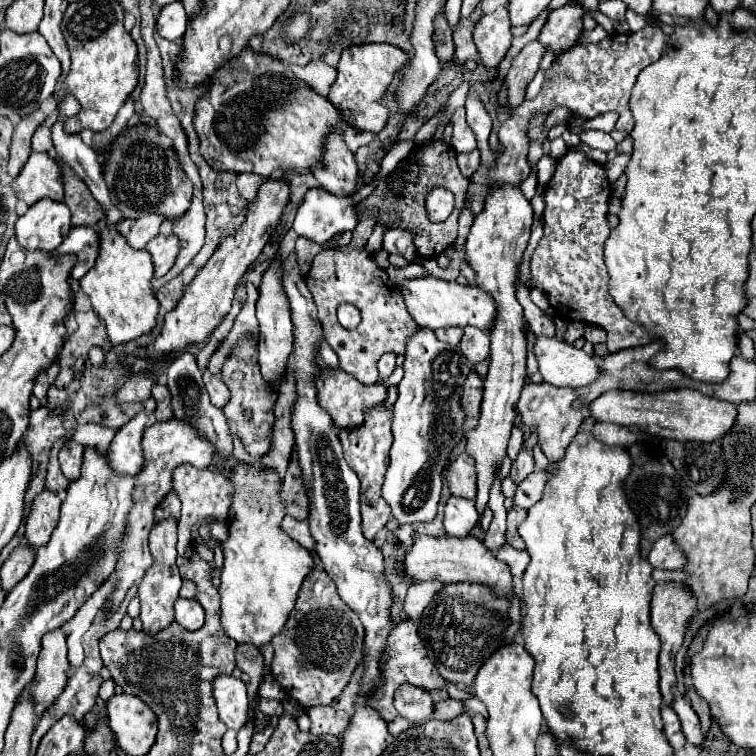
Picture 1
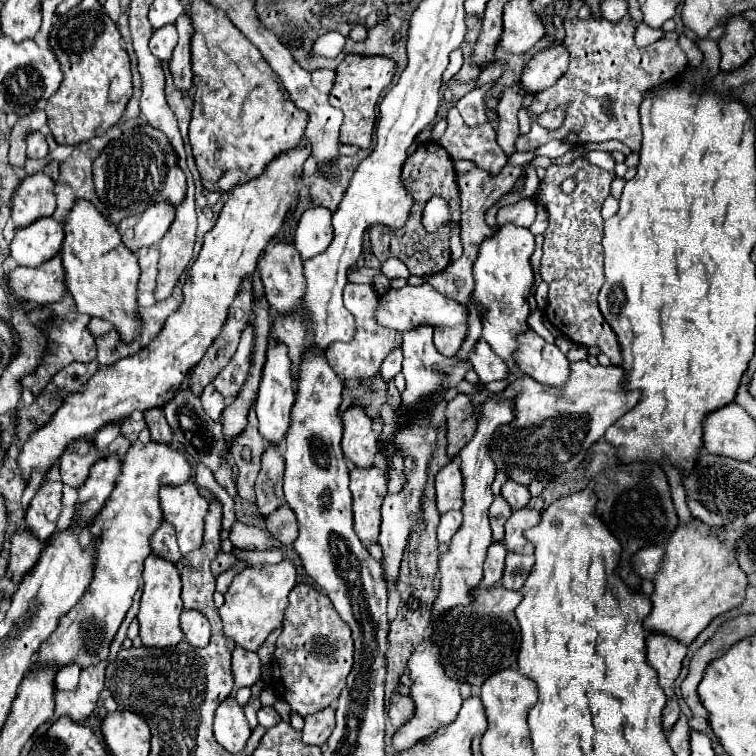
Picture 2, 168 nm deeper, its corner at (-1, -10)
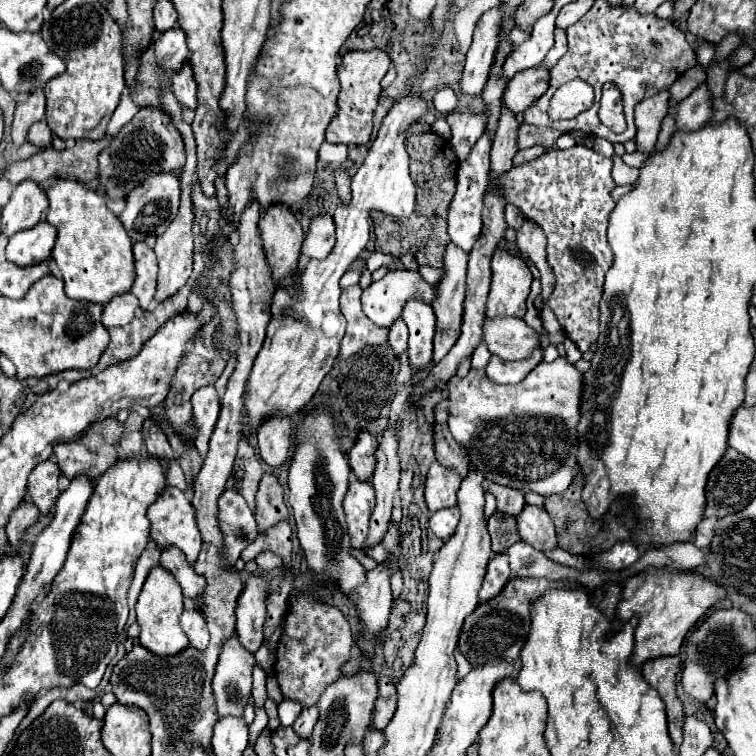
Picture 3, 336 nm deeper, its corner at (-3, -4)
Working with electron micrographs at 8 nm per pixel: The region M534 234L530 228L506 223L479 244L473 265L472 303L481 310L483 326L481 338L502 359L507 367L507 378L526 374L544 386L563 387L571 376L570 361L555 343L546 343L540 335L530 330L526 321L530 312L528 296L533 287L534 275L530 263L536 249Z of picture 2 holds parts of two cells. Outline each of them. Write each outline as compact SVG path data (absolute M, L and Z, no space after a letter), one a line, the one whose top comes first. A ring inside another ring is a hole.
M506 223L479 244L473 265L472 303L481 310L483 326L481 338L487 341L491 350L502 359L507 367L507 378L518 378L523 372L518 368L518 335L530 330L526 321L530 312L528 296L533 287L534 275L530 263L536 249L534 234L530 228L517 227L515 223Z
M535 331L518 335L518 368L544 386L563 387L571 376L570 361L555 343L546 343Z

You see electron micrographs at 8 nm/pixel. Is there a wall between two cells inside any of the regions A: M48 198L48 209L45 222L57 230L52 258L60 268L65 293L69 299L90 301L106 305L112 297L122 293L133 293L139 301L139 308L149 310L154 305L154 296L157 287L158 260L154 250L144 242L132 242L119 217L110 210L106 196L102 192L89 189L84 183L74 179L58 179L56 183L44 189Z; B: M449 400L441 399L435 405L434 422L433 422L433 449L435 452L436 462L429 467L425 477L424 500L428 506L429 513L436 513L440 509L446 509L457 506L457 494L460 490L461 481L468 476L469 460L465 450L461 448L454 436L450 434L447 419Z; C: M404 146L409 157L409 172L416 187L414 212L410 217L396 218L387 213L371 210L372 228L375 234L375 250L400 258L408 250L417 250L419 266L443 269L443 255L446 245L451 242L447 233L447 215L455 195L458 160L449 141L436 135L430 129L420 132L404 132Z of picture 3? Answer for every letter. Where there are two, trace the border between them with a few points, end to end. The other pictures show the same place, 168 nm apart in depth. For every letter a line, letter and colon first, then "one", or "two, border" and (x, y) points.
A: two, border (133, 242), (132, 256), (134, 269), (130, 289)
B: two, border (436, 462), (451, 468), (462, 479)
C: one

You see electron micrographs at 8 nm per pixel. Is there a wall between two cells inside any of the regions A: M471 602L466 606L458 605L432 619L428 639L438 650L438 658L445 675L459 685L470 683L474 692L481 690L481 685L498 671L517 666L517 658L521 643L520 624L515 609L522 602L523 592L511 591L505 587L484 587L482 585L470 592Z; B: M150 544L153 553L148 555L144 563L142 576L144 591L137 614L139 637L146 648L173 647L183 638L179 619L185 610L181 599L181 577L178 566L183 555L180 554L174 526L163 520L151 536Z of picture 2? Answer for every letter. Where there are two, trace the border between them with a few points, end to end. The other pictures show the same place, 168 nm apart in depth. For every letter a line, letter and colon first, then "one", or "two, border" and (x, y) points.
A: one
B: two, border (153, 553), (165, 558), (177, 565)

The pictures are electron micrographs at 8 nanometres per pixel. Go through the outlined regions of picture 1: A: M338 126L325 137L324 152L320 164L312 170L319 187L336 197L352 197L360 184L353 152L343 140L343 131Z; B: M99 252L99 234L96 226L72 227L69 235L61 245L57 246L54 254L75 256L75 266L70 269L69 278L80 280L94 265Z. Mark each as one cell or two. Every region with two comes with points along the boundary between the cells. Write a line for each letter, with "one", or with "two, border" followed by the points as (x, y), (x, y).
A: one
B: one

